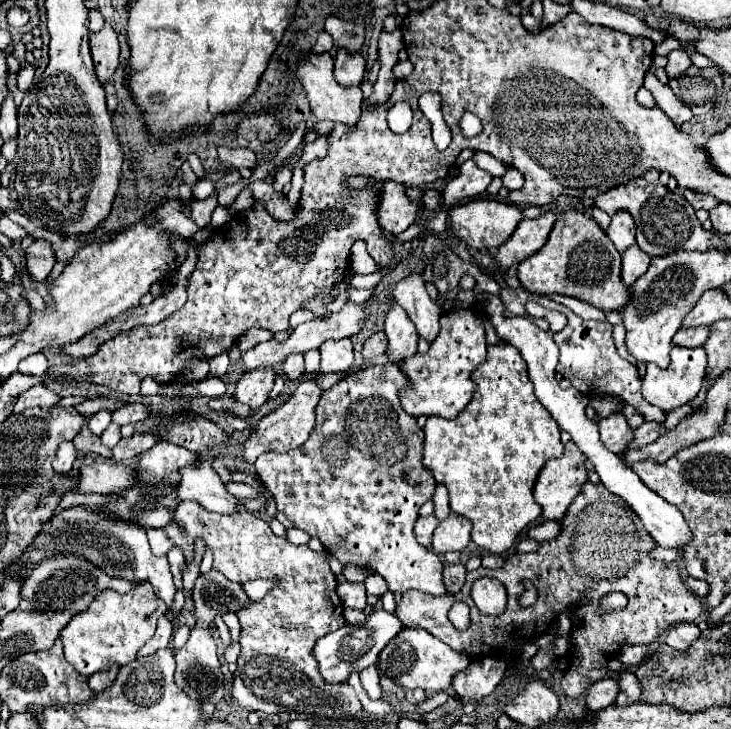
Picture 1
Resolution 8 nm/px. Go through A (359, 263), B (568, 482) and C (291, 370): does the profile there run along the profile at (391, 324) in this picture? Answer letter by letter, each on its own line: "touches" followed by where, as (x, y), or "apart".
A: apart
B: apart
C: apart

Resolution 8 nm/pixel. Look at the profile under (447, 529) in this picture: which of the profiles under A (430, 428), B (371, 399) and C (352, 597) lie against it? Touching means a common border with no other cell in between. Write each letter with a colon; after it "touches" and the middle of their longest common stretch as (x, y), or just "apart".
A: touches (469, 522)
B: touches (434, 552)
C: apart

